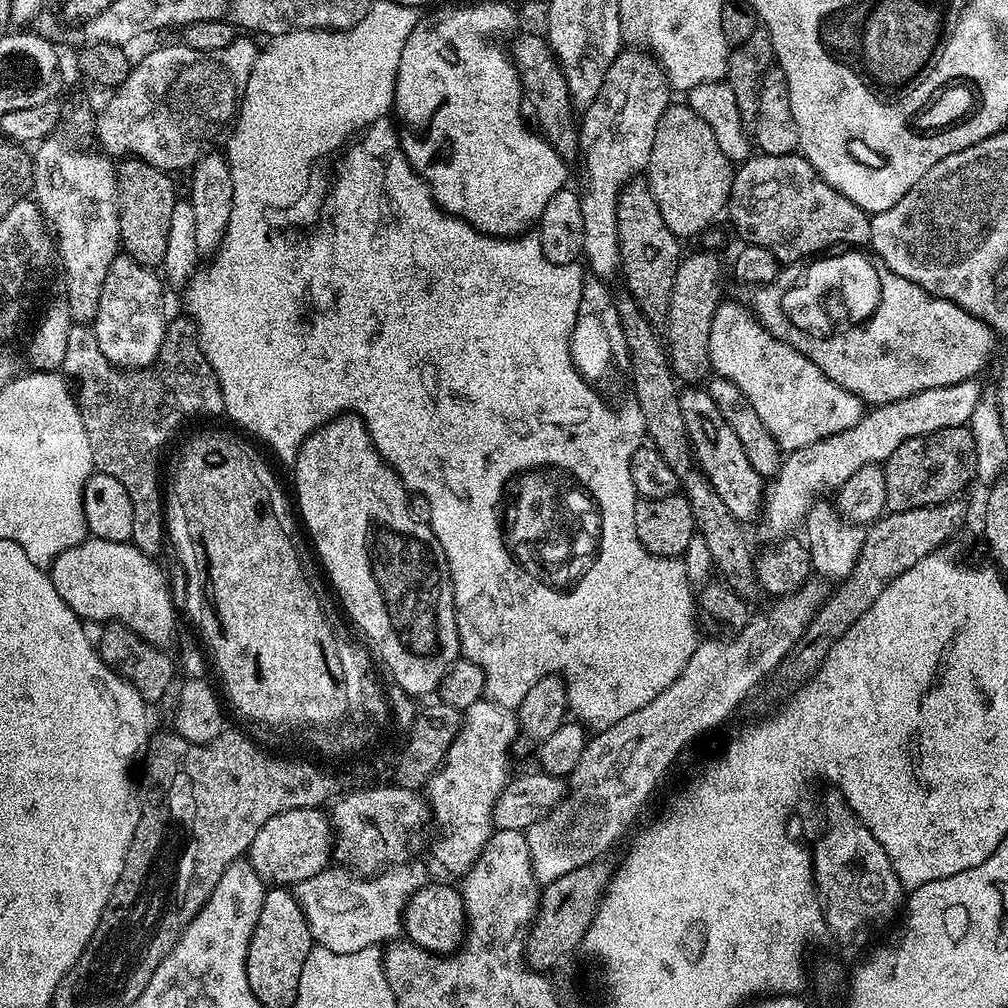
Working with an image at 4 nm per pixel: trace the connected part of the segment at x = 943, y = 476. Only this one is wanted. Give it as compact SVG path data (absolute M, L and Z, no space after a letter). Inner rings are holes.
M947 427L908 439L885 461L887 509L891 512L928 508L959 497L976 474L976 451L972 432L965 427Z

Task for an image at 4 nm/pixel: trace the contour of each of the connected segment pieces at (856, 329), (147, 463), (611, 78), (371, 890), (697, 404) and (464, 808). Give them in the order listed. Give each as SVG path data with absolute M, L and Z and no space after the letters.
M781 267L779 278L773 284L763 284L749 291L747 307L774 338L794 346L830 382L842 386L868 406L879 406L910 398L922 390L954 386L979 377L979 372L996 352L997 333L992 327L962 310L949 300L938 298L922 286L894 274L894 270L881 267L881 300L871 317L863 323L849 326L837 336L814 336L792 324L783 312L781 302L785 289L794 284L793 269Z
M73 323L66 338L66 358L62 371L74 385L74 400L86 426L93 469L102 474L110 474L110 478L118 478L118 482L126 486L126 494L130 494L130 502L134 506L134 534L131 543L146 555L155 557L156 551L166 544L166 515L160 505L160 455L172 432L178 431L184 420L192 420L195 416L216 416L224 412L224 399L218 378L214 377L214 382L198 382L198 378L188 372L188 366L168 366L168 347L165 345L160 351L160 359L148 368L116 368L108 361L106 354L102 354L98 338L92 333L91 327L77 323Z
M624 50L606 70L604 85L594 102L583 109L584 120L582 116L578 124L585 172L580 197L584 223L582 256L585 261L588 259L587 271L605 282L621 271L618 198L625 184L647 169L658 118L662 118L673 96L668 76L655 56L644 50Z
M420 860L417 864L411 864L392 866L367 878L353 874L340 866L329 866L324 871L314 874L314 878L306 878L294 885L296 901L302 906L313 941L321 948L334 950L334 954L354 954L358 950L384 946L395 941L404 927L404 907L408 905L408 899L432 880L424 861Z
M700 386L685 387L678 397L684 425L688 431L688 440L692 443L695 467L703 472L718 498L726 502L730 514L734 514L736 520L749 522L748 520L754 519L755 516L757 519L762 512L762 497L766 491L765 477L760 476L758 470L754 470L754 466L750 466L750 458L746 458L742 442L738 442L726 418L718 414L714 398L710 398L710 394Z
M481 698L463 713L460 732L454 738L443 764L426 785L430 816L441 828L436 860L456 878L463 877L488 845L494 831L496 803L510 781L508 751L518 740L517 713Z

